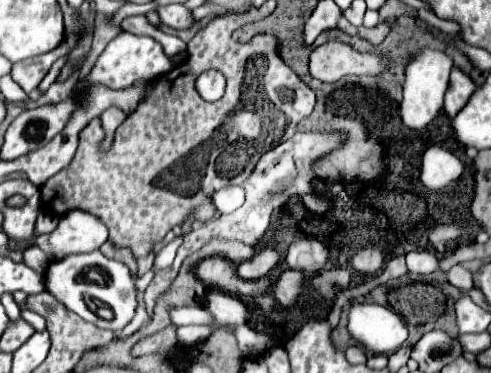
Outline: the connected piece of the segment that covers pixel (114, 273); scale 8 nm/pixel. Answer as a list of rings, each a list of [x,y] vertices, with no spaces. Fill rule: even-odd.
[[[99,249],[93,253],[77,253],[57,261],[49,261],[45,271],[45,291],[51,293],[69,311],[77,313],[81,319],[109,331],[121,331],[135,313],[135,279],[129,267],[105,257]]]

